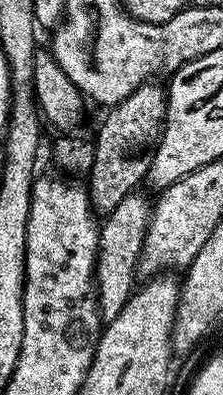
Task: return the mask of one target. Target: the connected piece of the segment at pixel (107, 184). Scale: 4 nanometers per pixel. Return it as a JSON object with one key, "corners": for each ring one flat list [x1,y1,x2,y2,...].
{"corners":[[155,83,141,85,132,95,119,103,119,105,109,106,105,110,106,118,102,121,102,126,98,129,98,137,93,138,94,143,94,162,88,174,90,180,90,193,88,200,95,214,105,217,112,210,123,202,124,197,135,192,146,180,146,172,154,158,154,149,158,146,159,139,162,138,162,125,166,121,166,98,167,90,162,89]]}

